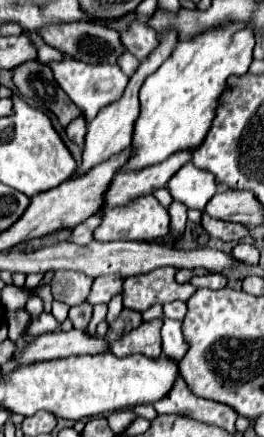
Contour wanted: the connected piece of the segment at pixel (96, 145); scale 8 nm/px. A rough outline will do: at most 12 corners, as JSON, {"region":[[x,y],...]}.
{"region":[[174,31],[130,77],[122,99],[90,121],[72,177],[130,147],[144,79],[170,57]]}

